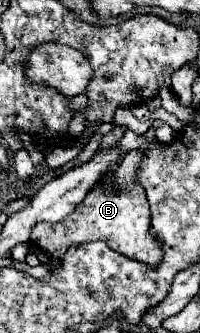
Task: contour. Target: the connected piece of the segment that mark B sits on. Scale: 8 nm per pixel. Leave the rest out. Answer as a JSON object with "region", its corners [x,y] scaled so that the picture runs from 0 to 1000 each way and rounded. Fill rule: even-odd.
{"region":[[[655,450],[625,462],[625,480],[605,498],[555,517],[525,535],[525,559],[465,565],[435,589],[425,607],[385,619],[365,643],[345,643],[315,667],[295,673],[175,673],[155,691],[155,727],[175,745],[205,757],[265,769],[265,775],[315,775],[365,733],[425,733],[465,721],[515,721],[545,733],[555,751],[665,775],[705,781],[745,799],[785,799],[815,775],[815,727],[755,697],[755,631],[725,595],[725,571],[695,553],[675,511],[695,486],[695,456]],[[555,565],[555,571],[535,571]]]}

